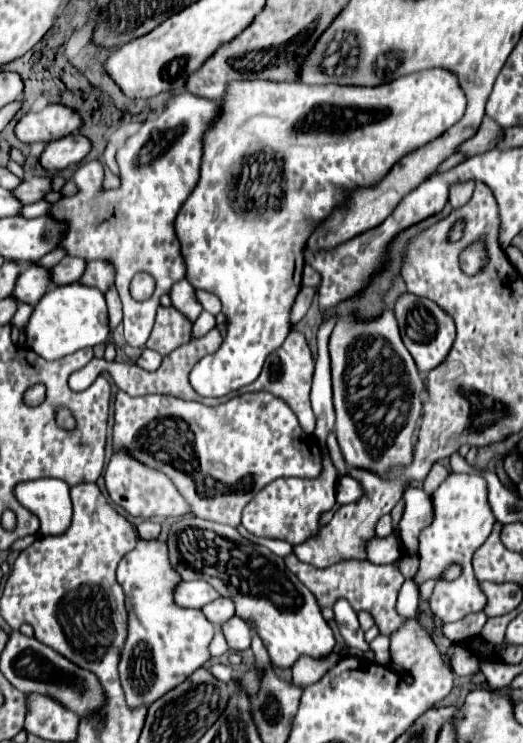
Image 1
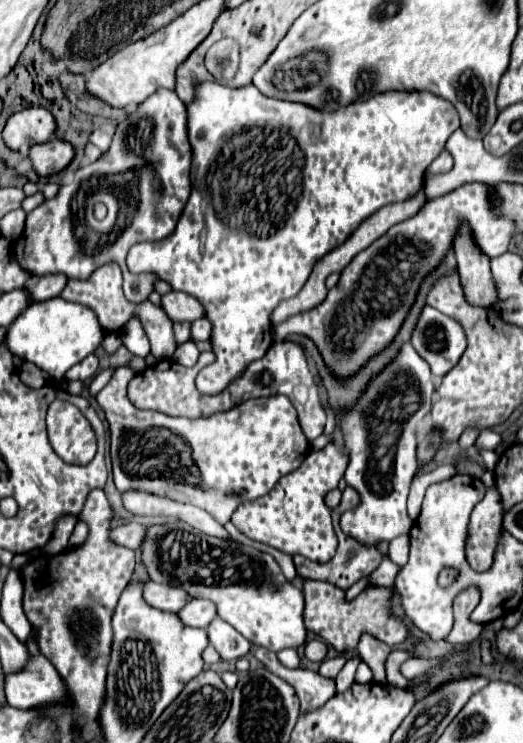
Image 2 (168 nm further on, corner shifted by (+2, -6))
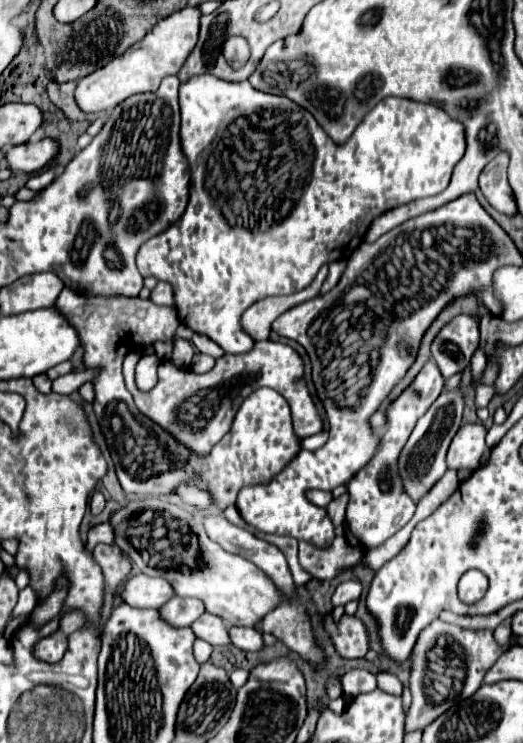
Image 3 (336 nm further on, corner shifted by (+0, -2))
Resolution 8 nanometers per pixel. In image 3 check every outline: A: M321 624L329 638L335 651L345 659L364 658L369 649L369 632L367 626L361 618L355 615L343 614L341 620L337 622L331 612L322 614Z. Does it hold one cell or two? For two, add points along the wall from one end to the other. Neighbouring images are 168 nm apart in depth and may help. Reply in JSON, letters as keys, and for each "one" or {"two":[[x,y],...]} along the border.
{"A":"one"}

